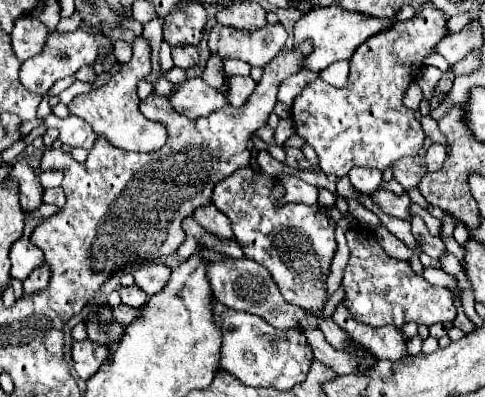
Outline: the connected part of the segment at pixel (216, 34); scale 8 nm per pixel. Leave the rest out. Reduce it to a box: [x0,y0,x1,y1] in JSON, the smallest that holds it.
[208,23,287,67]

